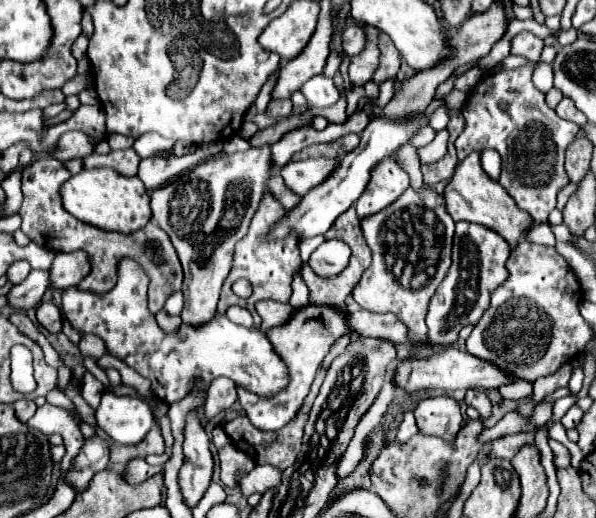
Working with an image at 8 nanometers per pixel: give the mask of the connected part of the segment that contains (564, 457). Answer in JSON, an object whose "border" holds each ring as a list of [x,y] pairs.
{"border":[[[549,439],[548,443],[553,452],[553,464],[555,468],[559,469],[568,467],[571,460],[571,455],[568,449],[553,439]]]}

